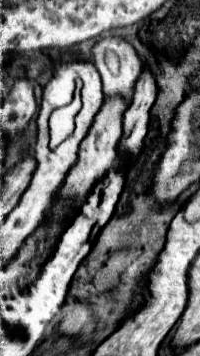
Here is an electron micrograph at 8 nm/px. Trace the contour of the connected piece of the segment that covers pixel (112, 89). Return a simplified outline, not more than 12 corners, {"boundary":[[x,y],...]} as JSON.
{"boundary":[[123,37],[97,41],[93,57],[103,95],[129,103],[141,75]]}

